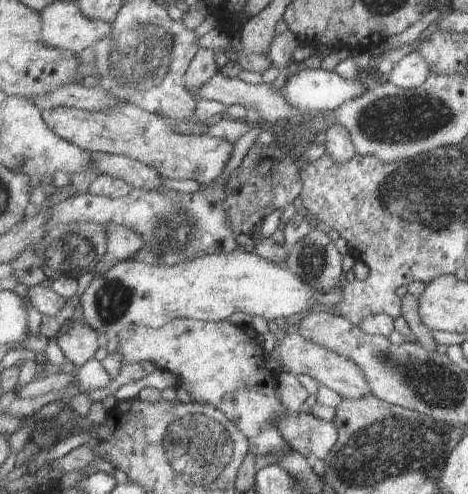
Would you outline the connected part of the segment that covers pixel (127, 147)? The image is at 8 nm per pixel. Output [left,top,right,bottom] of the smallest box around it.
[42,103,235,186]

